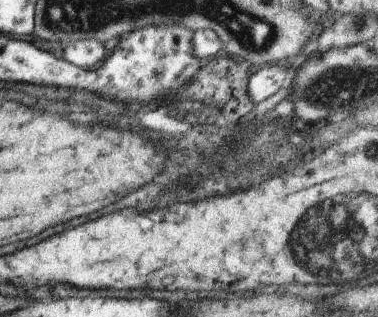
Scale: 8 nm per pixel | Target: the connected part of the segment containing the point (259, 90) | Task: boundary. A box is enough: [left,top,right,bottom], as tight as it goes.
[247,64,288,105]

